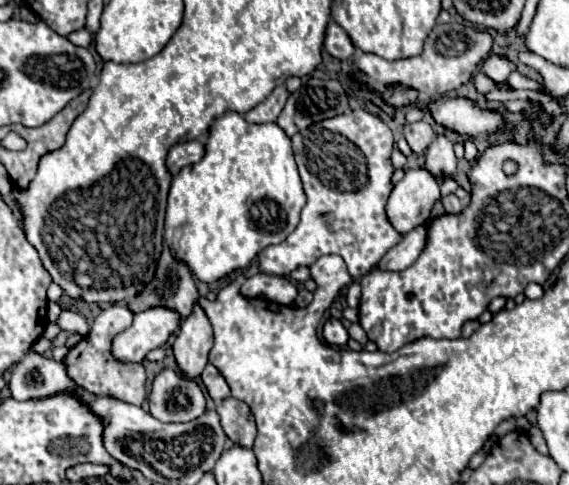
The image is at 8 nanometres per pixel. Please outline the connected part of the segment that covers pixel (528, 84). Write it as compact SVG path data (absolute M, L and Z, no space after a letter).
M511 72L511 78L507 78L507 82L511 82L511 88L515 90L539 90L539 84L519 72Z

